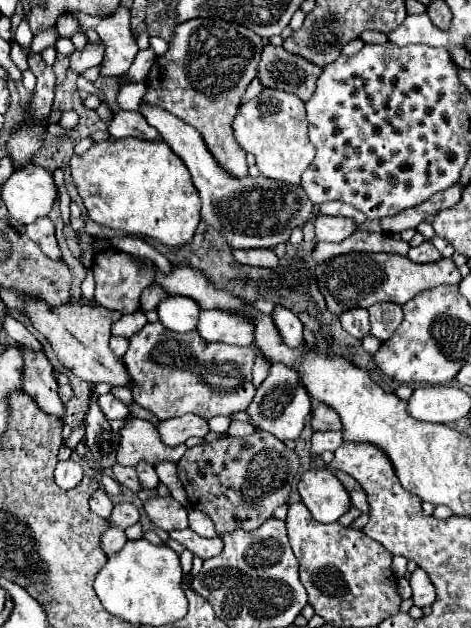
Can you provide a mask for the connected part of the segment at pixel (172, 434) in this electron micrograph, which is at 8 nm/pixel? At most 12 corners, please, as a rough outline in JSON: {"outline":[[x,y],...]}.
{"outline":[[189,415],[159,421],[165,445],[209,433],[207,419]]}

